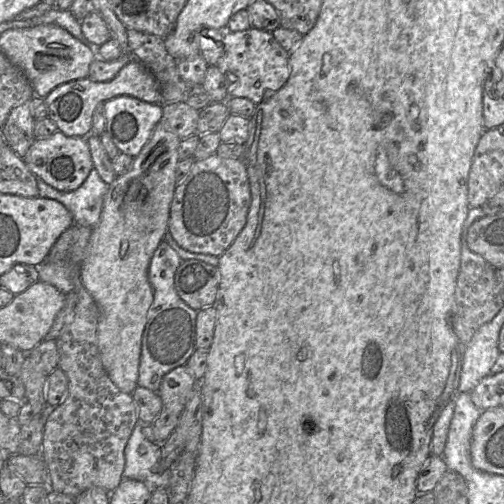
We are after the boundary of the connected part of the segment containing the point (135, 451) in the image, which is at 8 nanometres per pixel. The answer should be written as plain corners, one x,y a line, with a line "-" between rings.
137,422
125,447
123,478
135,479
154,486
165,485
162,479
169,479
171,469
160,473
157,467
159,443
149,441
142,432
142,422

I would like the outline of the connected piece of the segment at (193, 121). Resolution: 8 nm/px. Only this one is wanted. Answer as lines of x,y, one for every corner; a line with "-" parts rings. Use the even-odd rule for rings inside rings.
186,103
163,104
161,124
184,139
197,134
198,112

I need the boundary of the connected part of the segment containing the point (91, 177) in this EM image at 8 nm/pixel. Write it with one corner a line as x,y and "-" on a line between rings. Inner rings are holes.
93,167
85,181
75,190
60,191
37,178
39,196
62,203
71,213
74,224
91,230
100,219
108,184

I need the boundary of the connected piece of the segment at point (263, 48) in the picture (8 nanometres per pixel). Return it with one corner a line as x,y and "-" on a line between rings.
252,26
242,31
224,31
223,43
224,52
216,66
227,80
229,97
247,98
257,105
287,82
289,53
275,40
272,32

